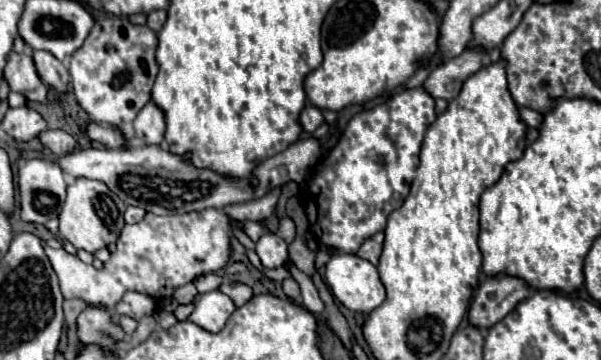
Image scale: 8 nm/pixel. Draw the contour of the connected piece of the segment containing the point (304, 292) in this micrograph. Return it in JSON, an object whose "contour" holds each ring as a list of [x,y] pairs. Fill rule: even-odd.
{"contour":[[[289,268],[289,272],[293,274],[293,278],[297,280],[297,284],[301,286],[301,296],[303,296],[303,306],[313,312],[313,314],[323,314],[325,312],[325,304],[319,298],[319,292],[315,288],[315,284],[311,282],[311,278],[307,274],[303,274],[297,268]]]}

